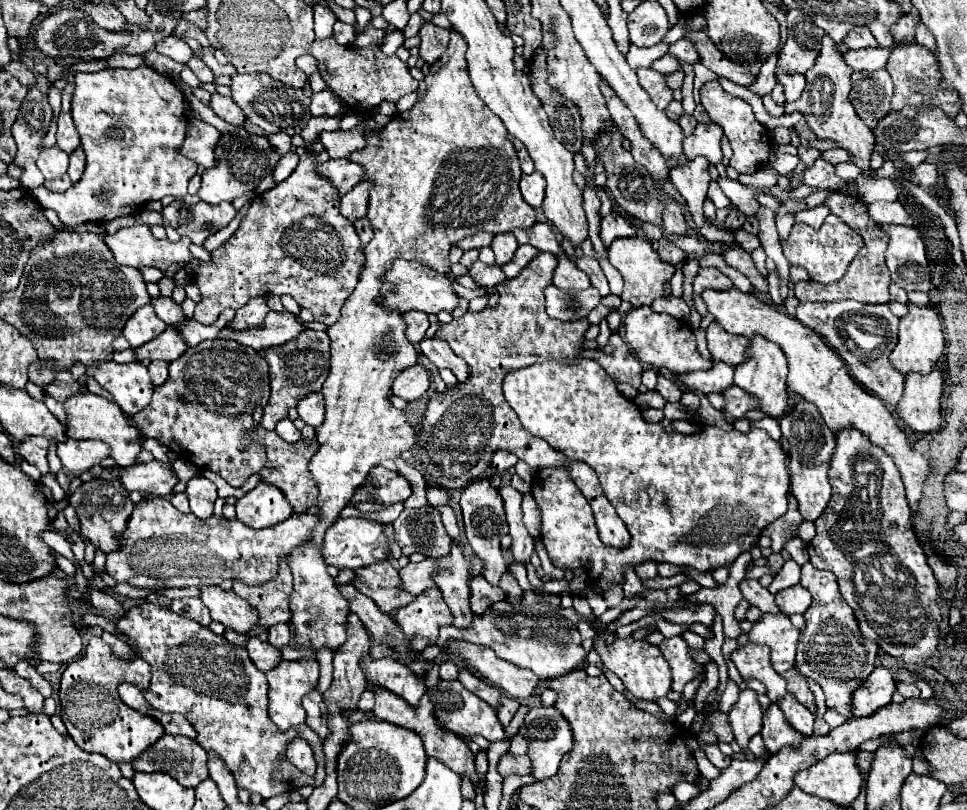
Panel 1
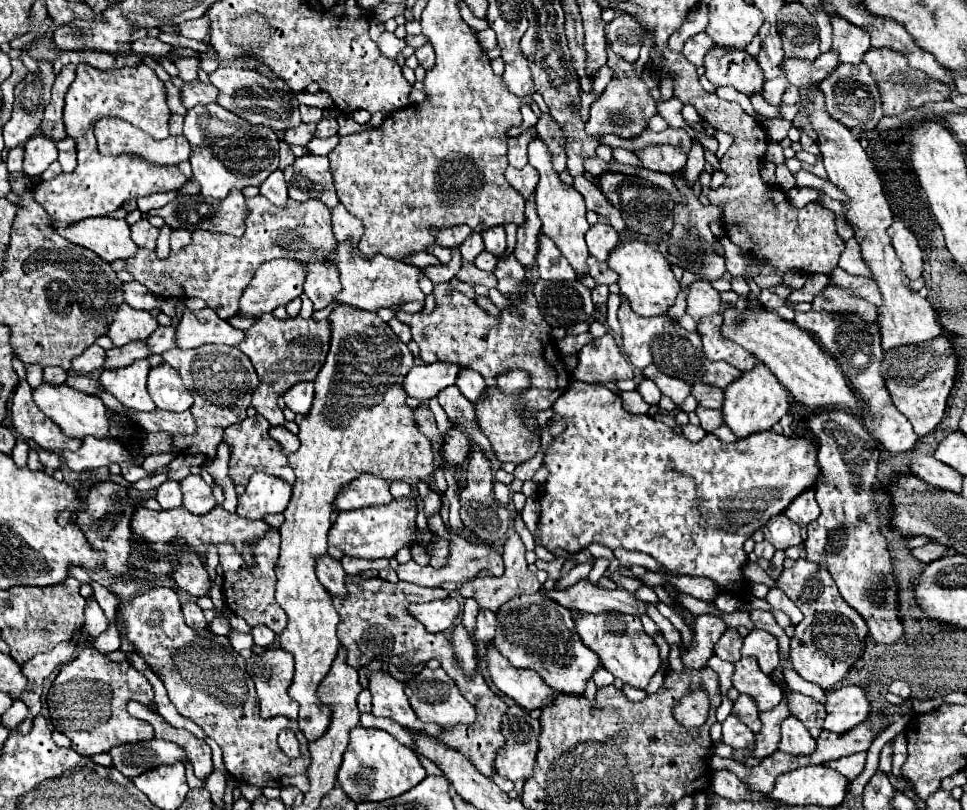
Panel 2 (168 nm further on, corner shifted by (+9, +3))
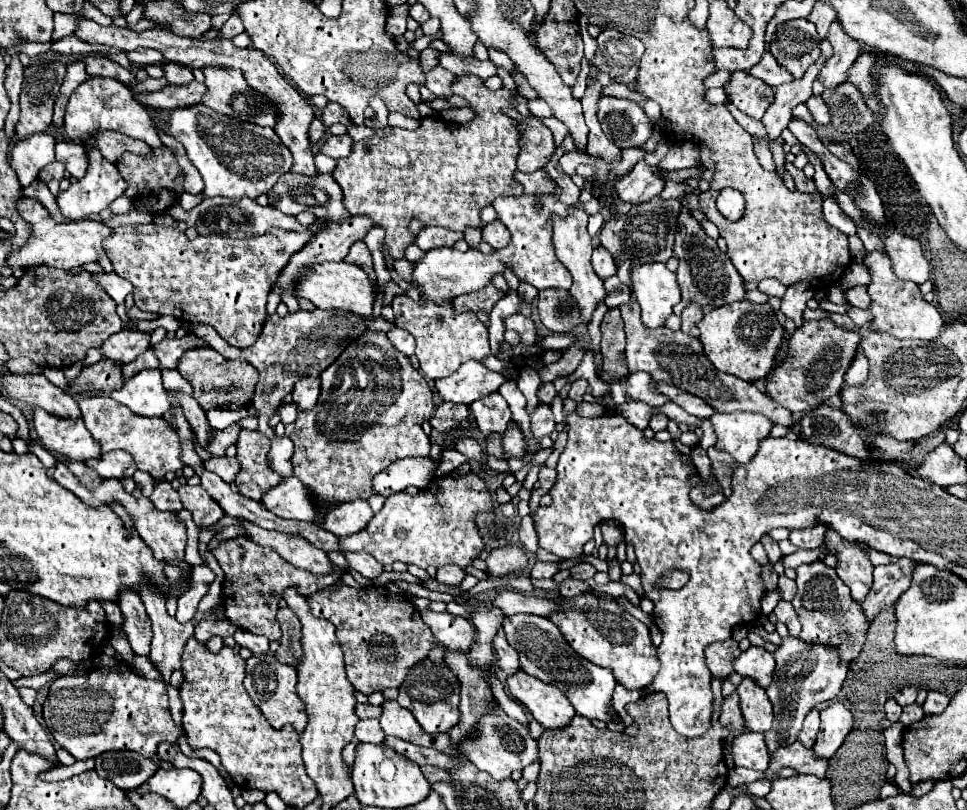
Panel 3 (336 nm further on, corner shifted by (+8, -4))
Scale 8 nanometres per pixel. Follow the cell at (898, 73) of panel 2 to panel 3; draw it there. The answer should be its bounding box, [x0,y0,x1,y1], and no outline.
[850,54,884,114]

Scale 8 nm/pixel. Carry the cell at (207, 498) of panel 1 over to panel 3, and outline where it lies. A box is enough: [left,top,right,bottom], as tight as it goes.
[178,486,224,526]

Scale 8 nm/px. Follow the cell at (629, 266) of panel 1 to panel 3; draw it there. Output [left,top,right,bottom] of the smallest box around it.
[630,262,680,328]

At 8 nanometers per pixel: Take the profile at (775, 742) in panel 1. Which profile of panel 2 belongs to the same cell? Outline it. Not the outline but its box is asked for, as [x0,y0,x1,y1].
[731,695,761,733]

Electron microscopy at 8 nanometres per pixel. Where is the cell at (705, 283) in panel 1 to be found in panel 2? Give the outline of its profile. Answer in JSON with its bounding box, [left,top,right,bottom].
[687,281,721,323]

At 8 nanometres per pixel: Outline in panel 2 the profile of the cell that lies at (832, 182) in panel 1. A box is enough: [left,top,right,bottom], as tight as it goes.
[765,141,786,166]

